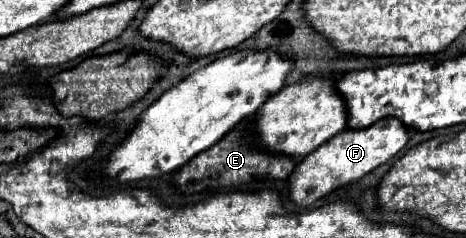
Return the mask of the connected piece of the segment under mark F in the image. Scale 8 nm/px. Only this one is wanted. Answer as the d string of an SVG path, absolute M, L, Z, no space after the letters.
M393 116L381 118L369 128L361 128L361 130L347 128L337 136L333 136L329 142L321 144L315 152L311 152L307 158L303 158L295 166L291 174L291 200L303 206L313 204L315 200L323 198L331 190L345 186L349 182L355 182L367 172L375 170L379 164L385 164L397 152L401 152L407 142L409 142L409 128Z

